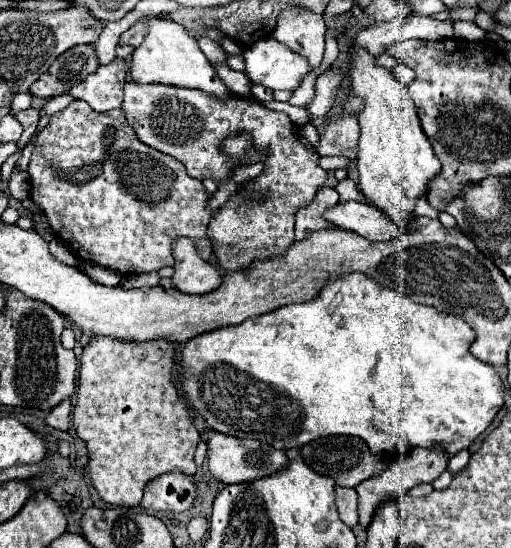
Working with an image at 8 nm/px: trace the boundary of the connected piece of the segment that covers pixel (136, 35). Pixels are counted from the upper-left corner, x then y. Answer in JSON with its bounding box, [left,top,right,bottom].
[120,19,148,47]

